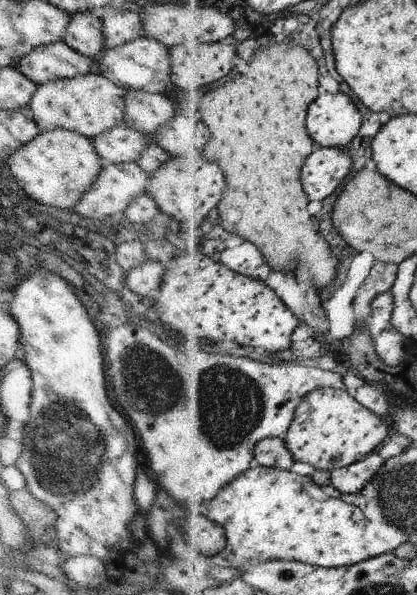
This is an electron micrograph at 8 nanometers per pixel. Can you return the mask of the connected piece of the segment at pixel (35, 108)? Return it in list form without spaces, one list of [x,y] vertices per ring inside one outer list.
[[[87,74],[71,79],[56,79],[37,87],[31,103],[23,113],[38,125],[40,132],[64,129],[94,139],[123,123],[126,93],[128,90],[111,83],[102,75]]]

